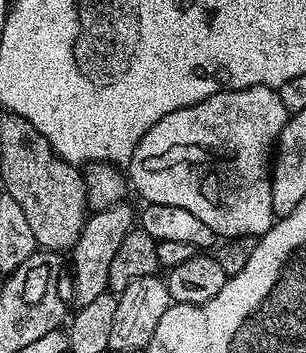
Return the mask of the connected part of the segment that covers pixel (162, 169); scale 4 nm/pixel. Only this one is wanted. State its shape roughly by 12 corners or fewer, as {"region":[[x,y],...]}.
{"region":[[272,86],[151,124],[128,160],[146,203],[218,239],[275,221]]}

